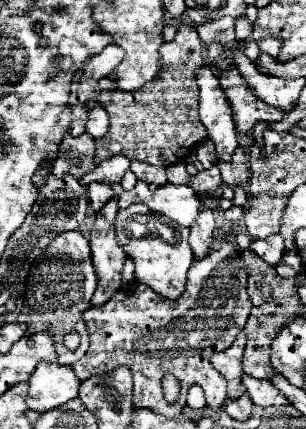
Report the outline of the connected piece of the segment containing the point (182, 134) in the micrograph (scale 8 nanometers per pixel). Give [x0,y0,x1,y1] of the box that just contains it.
[95,25,207,167]

